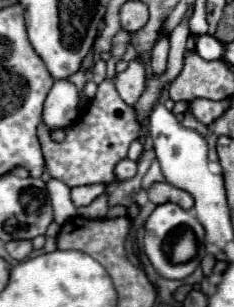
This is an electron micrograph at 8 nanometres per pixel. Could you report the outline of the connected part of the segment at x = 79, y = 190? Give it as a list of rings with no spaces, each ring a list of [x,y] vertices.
[[[103,183],[99,185],[89,185],[89,187],[73,187],[71,189],[71,199],[75,201],[75,207],[87,207],[91,205],[99,195],[105,193],[105,187]]]

